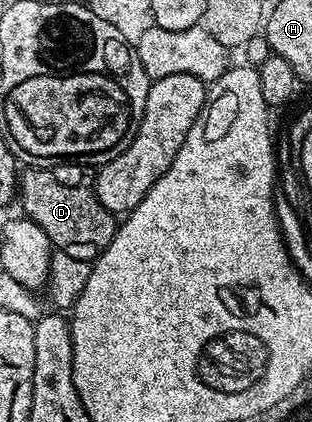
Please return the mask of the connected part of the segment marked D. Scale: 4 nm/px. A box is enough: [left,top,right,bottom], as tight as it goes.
[17,168,116,262]

